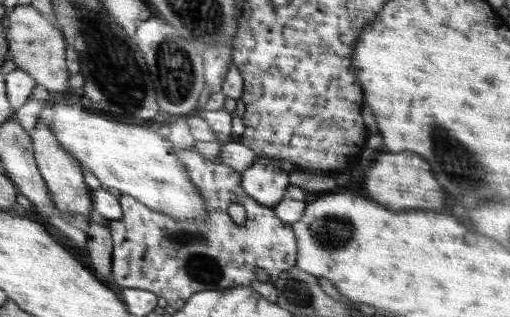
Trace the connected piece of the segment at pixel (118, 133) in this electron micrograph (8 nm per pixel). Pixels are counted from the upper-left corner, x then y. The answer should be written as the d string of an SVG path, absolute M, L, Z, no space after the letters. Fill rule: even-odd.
M58 97L57 104L51 110L51 133L63 149L91 171L101 184L117 188L122 194L171 218L207 220L201 193L189 180L185 167L177 159L177 150L169 139L149 130L147 124L117 122L97 112L85 110L78 104L65 102L61 97Z

